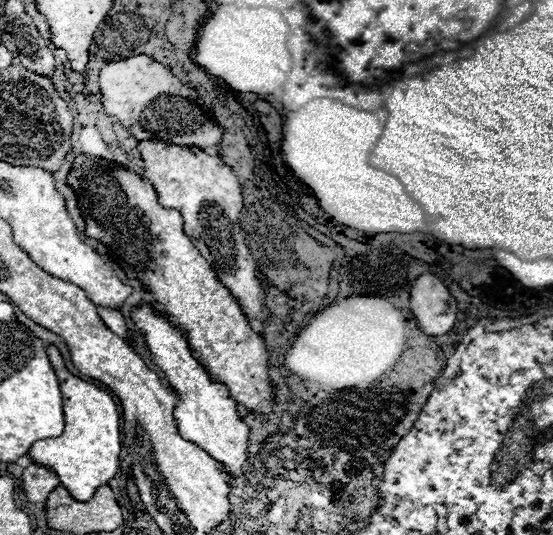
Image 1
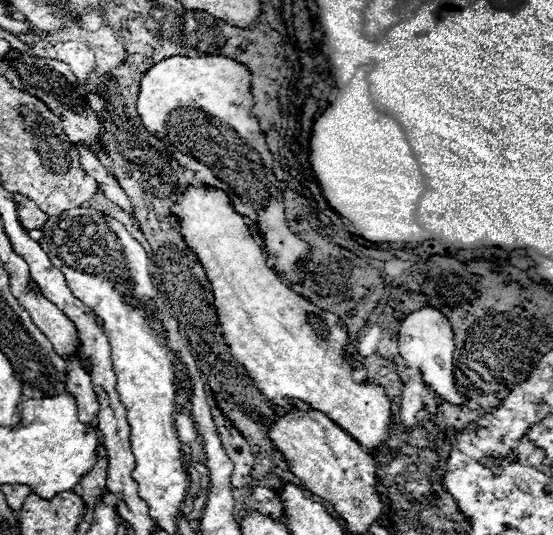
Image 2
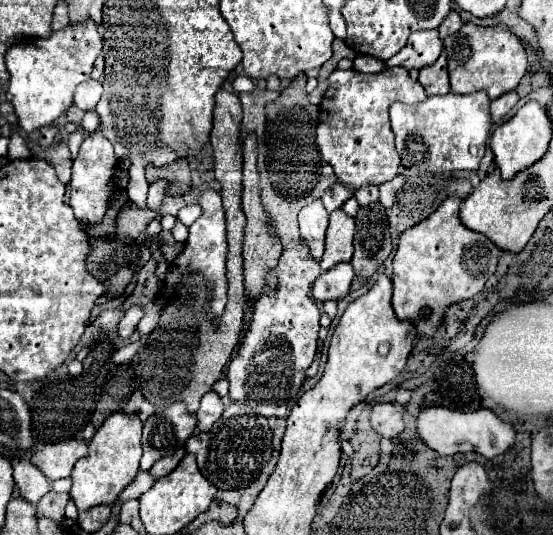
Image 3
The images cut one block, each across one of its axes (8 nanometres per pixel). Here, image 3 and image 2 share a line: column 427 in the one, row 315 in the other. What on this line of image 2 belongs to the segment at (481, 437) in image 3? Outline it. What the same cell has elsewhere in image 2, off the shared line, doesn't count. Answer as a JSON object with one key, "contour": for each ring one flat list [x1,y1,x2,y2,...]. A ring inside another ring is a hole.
{"contour":[[420,308,412,314,408,314,408,318,402,322,400,332,398,332,398,348,400,348,400,356,404,358,404,362,410,368,420,368,424,382,430,384,430,388,440,394,444,400,462,406,466,402,466,396,458,390,456,382,454,382,454,342,452,342,454,334,450,328,448,318,438,312,436,308]]}

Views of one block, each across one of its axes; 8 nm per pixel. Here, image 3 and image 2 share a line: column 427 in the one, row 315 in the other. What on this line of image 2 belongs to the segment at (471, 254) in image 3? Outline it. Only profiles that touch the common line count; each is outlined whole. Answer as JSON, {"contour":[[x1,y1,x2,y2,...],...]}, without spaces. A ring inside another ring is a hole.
{"contour":[[190,186,172,210,180,216,184,240,188,240,188,246,194,248,198,260,208,272,208,280,212,280,212,290,216,292,216,312,224,330,224,342,232,348,232,354,236,354,236,360,240,360,240,364,248,370,268,402,284,410,292,410,296,404,290,400,300,400,312,410,324,412,332,422,344,426,344,430,350,432,370,454,376,450,376,446,386,444,390,440,392,402,380,384,364,384,352,380,354,366,346,360,346,324,332,312,326,312,294,294,278,278,278,274,268,266,264,250,250,236,248,226,244,224,244,216,232,210,230,200,224,192,216,188,210,188,206,192,204,186]]}

